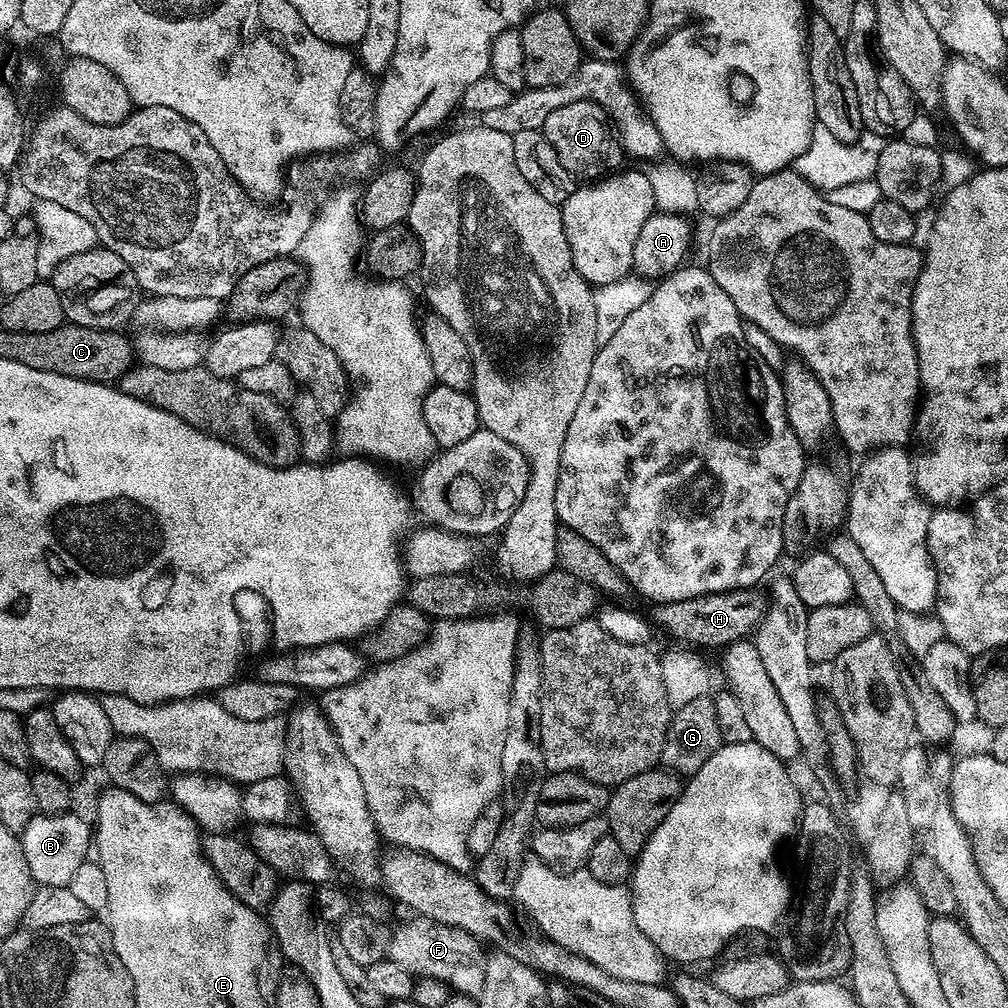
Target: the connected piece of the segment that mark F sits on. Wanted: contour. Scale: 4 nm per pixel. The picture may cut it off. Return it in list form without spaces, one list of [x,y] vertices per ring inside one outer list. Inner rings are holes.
[[[411,919],[393,931],[388,959],[398,962],[398,966],[406,966],[413,977],[436,978],[448,985],[453,993],[479,997],[486,982],[486,952],[483,952],[481,941],[475,940],[466,930],[442,922]]]

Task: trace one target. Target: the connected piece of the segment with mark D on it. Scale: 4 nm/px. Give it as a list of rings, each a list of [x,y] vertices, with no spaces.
[[[579,100],[561,108],[553,108],[544,117],[542,131],[550,146],[554,146],[554,154],[558,154],[562,166],[566,166],[566,170],[575,176],[577,181],[595,182],[615,173],[621,167],[621,141],[610,127],[608,113],[592,100]]]

